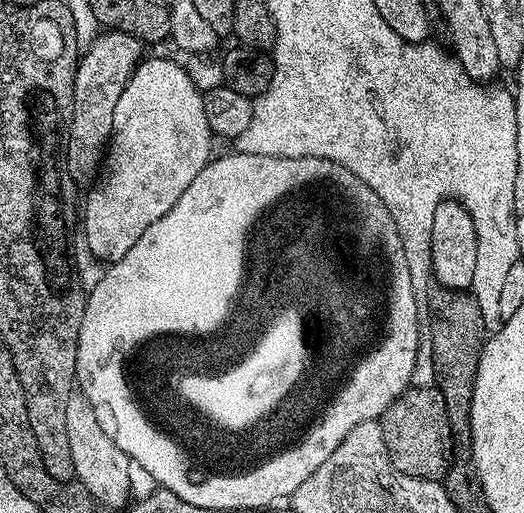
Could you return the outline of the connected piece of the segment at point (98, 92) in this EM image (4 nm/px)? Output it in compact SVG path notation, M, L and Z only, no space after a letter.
M105 30L100 34L104 35L98 36L89 47L87 44L77 62L74 77L74 105L72 121L68 124L66 158L70 177L80 189L95 184L102 170L108 141L112 138L114 109L118 109L118 97L122 97L122 89L126 89L129 77L142 59L140 40L121 31Z

